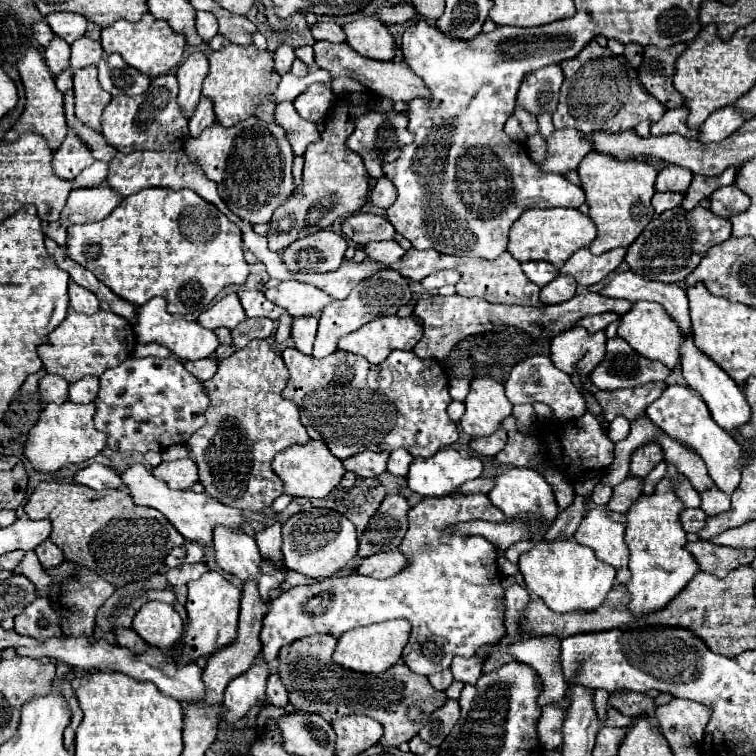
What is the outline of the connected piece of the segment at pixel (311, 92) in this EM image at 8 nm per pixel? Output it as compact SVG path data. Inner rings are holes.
M313 83L313 85L307 87L307 91L303 91L303 93L293 101L293 105L295 105L297 113L299 113L303 119L317 123L317 121L323 119L325 113L329 111L331 101L333 101L331 85Z

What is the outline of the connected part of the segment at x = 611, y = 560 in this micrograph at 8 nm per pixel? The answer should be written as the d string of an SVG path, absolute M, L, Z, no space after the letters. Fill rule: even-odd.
M593 507L583 517L575 533L577 543L591 547L599 561L613 565L617 569L619 585L627 585L631 579L631 573L627 567L629 549L623 541L623 533L625 533L625 527L609 519L607 507Z

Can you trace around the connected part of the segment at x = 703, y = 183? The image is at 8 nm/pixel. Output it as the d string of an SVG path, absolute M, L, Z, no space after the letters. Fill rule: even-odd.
M729 167L725 169L721 175L715 175L715 177L703 177L703 175L695 175L693 181L691 181L691 187L687 189L685 193L685 199L681 203L683 209L693 209L697 207L697 203L705 197L709 197L715 189L719 187L725 187L725 185L731 185L735 181L735 175L737 175L737 167Z

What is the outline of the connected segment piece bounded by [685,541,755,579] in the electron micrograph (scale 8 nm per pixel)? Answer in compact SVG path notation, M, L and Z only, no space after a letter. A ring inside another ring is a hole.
M695 541L685 545L687 551L693 553L695 561L699 563L701 571L711 573L719 579L725 579L729 571L749 565L755 559L753 549L731 549L731 547L719 547L711 541Z

